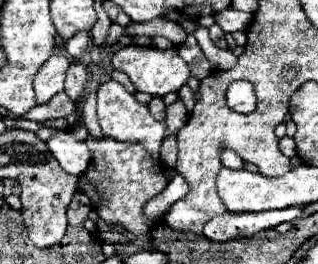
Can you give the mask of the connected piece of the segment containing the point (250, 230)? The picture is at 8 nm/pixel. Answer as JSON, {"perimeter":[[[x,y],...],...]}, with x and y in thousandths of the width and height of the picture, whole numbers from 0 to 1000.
{"perimeter":[[[915,780],[896,795],[846,795],[821,811],[726,811],[708,803],[682,826],[664,826],[645,864],[638,894],[676,917],[714,917],[752,894],[796,894],[821,871],[865,864],[884,841],[921,841],[947,818],[947,780]]]}

